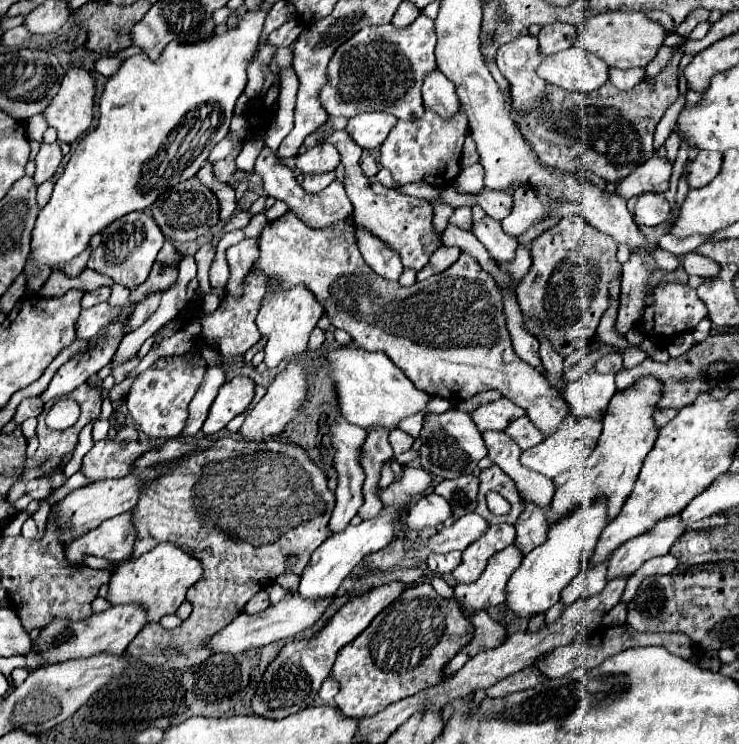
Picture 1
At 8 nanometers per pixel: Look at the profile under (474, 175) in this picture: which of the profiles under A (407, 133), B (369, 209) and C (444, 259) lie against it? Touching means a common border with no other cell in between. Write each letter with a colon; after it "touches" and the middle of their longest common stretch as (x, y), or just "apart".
A: touches (456, 177)
B: apart
C: apart

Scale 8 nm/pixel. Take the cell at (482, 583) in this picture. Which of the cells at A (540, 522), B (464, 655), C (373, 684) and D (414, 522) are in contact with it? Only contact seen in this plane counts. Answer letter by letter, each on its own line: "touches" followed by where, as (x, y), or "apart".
A: touches (520, 548)
B: touches (477, 610)
C: touches (459, 604)
D: apart

